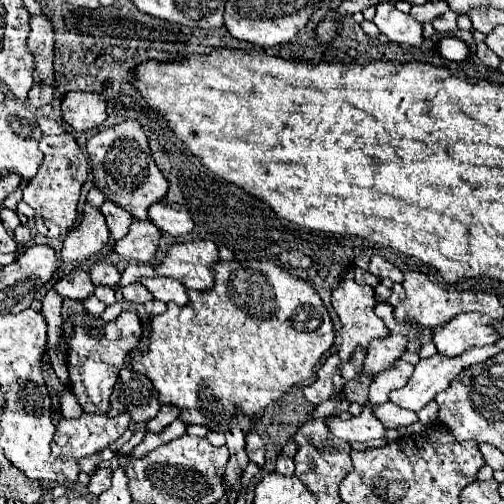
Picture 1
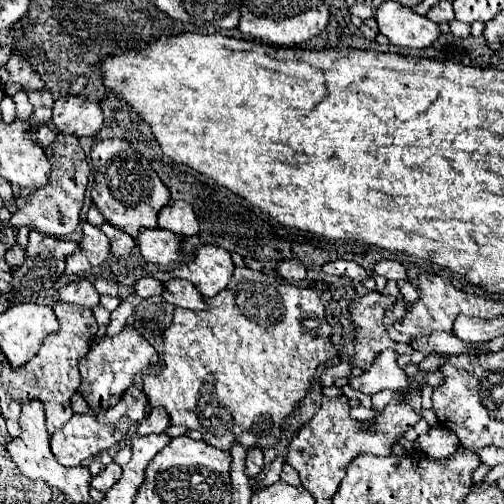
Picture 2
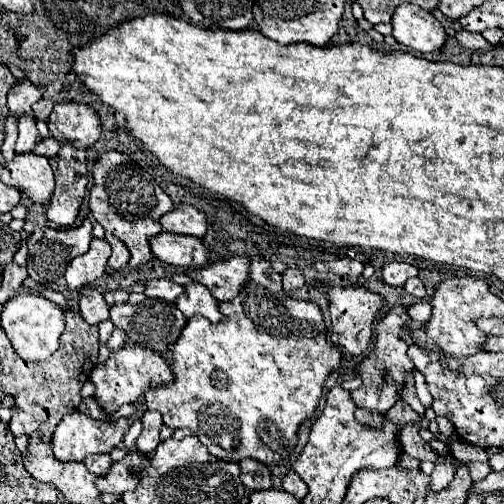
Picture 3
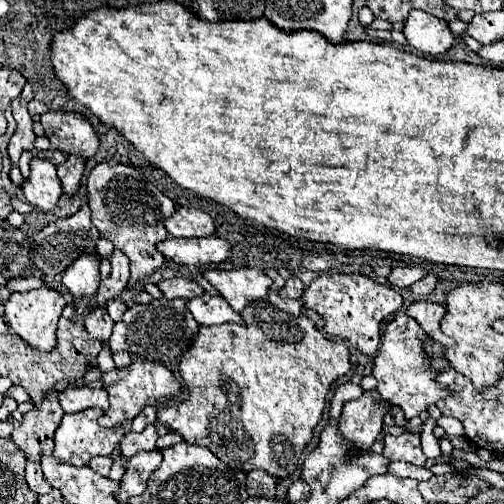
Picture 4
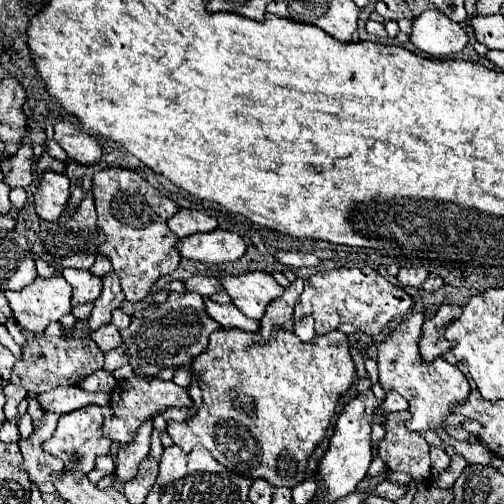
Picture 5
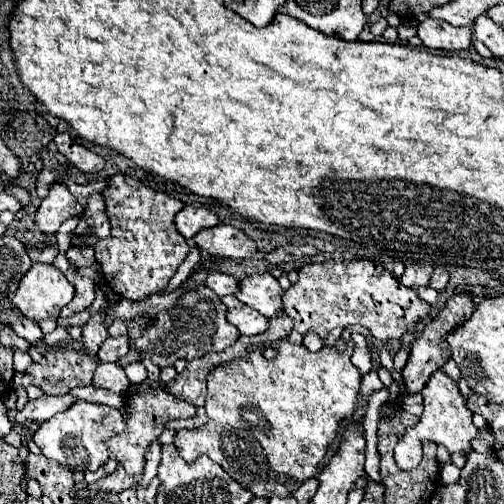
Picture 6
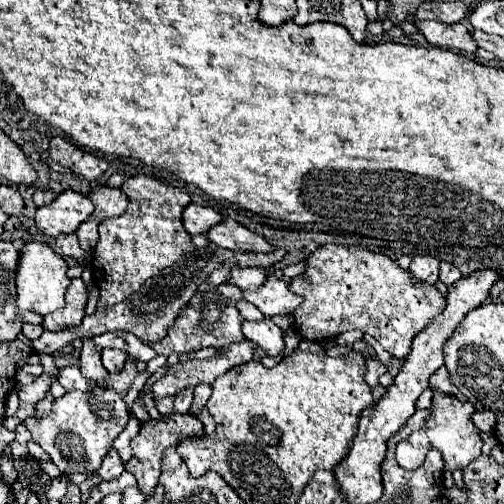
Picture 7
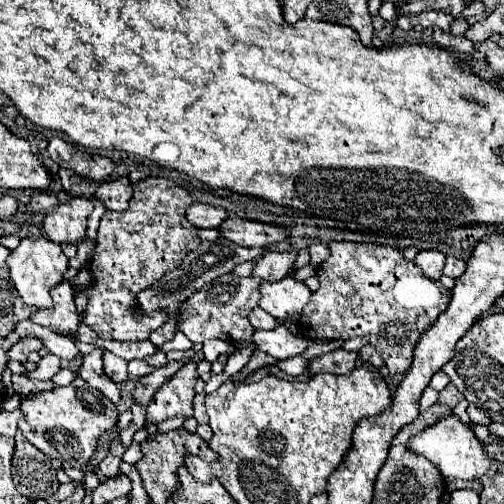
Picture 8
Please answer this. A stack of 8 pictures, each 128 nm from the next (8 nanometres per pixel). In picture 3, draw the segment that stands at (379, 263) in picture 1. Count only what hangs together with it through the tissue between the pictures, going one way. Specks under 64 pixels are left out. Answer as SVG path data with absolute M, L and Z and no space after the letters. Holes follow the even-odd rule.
M386 262L382 268L382 280L390 286L404 286L412 276L418 276L418 270L406 262Z

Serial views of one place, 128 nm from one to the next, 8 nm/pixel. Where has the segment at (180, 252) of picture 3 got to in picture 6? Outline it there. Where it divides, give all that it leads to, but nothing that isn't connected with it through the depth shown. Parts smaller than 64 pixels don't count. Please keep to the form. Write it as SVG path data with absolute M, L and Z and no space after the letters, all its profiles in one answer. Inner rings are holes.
M228 224L200 230L192 240L204 254L212 258L244 260L256 254L256 242L250 240L242 230L236 230Z

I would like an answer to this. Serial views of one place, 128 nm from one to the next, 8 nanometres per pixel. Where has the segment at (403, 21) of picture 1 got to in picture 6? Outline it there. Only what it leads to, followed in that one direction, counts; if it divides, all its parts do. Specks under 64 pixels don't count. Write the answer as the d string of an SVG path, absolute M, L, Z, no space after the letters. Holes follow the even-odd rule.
M424 18L418 24L418 38L426 48L432 50L446 50L446 52L460 52L466 50L472 42L470 28L456 28L444 20Z

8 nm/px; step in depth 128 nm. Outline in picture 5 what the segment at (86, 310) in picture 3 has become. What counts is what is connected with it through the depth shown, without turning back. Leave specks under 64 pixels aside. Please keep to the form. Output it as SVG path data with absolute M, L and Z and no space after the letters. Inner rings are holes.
M104 326L104 328L90 330L90 338L98 344L98 348L100 348L102 352L108 352L108 350L116 348L116 346L120 344L120 340L122 340L116 326Z

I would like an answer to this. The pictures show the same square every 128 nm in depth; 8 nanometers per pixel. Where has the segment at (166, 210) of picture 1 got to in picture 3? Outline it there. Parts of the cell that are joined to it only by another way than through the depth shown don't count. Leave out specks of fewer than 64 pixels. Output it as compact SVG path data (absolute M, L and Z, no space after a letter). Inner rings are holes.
M180 204L172 212L164 214L160 218L160 224L162 224L164 232L186 234L186 236L194 236L194 238L202 238L206 234L204 214L190 204Z

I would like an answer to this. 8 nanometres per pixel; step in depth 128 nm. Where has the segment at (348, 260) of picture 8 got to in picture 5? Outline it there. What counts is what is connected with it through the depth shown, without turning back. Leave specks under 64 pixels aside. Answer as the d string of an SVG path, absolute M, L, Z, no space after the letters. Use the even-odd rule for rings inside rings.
M336 268L324 274L316 274L304 282L304 292L300 294L294 318L312 316L316 320L316 332L328 334L336 330L340 324L354 324L360 332L368 336L376 336L382 328L398 316L408 314L412 306L412 298L386 278L382 278L372 268Z

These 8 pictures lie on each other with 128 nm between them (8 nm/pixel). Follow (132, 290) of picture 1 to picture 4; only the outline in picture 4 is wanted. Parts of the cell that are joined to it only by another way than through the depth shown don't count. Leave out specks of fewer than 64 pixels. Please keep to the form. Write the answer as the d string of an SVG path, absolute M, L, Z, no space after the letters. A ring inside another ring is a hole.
M186 278L162 280L162 282L158 282L158 290L162 292L164 298L184 298L184 300L190 300L190 298L204 294L204 290L196 282L186 280Z

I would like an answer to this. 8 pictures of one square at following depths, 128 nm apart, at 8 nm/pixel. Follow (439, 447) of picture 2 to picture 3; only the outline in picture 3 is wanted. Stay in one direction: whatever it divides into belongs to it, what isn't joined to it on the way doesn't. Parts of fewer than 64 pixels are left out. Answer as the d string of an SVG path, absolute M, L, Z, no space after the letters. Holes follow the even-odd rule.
M452 452L440 454L440 456L442 458L434 464L434 472L432 472L432 490L446 488L454 480L454 474L456 474L456 468L454 468L452 460L450 458L444 458L444 456L452 456Z

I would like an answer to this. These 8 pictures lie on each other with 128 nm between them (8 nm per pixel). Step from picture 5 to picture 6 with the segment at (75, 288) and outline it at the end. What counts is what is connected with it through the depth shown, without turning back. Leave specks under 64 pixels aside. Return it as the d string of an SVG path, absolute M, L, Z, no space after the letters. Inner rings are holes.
M70 268L66 272L66 278L70 282L74 282L74 288L76 288L76 294L74 294L74 300L62 308L62 318L66 316L72 316L74 312L80 312L84 308L88 308L92 302L94 302L94 282L90 278L84 278L76 272L76 268Z

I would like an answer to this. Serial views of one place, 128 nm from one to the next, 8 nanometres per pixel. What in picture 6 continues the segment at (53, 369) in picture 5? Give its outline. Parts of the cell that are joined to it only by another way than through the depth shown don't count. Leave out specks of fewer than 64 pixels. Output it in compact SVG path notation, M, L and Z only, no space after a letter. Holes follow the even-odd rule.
M50 350L42 362L32 362L26 372L15 372L12 383L22 388L38 386L48 395L62 395L76 386L92 384L98 362L84 350Z

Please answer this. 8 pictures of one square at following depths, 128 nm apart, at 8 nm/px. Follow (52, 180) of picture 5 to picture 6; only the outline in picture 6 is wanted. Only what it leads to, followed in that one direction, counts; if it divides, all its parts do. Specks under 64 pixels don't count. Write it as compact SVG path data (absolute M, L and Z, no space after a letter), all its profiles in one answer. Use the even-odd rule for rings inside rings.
M54 182L46 198L42 198L36 210L36 224L44 234L56 234L60 224L72 216L80 216L82 206L70 194L66 184Z

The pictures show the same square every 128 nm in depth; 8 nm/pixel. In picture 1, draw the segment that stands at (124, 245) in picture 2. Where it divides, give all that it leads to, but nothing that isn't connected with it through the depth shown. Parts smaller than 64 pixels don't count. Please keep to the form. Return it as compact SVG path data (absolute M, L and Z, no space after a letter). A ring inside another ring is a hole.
M104 200L104 204L100 206L100 212L104 214L106 222L108 222L108 228L110 228L110 234L114 240L120 240L126 236L128 232L128 226L132 222L132 214L130 212L124 212L124 208L120 208L118 204L112 204L110 200Z

